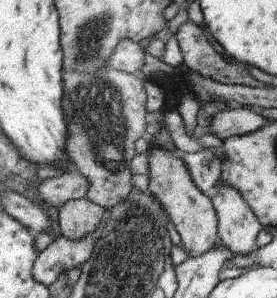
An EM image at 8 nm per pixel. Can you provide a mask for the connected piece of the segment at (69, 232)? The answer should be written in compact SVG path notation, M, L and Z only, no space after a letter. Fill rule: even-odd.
M88 197L68 200L58 211L60 235L68 239L83 238L103 222L105 211Z

